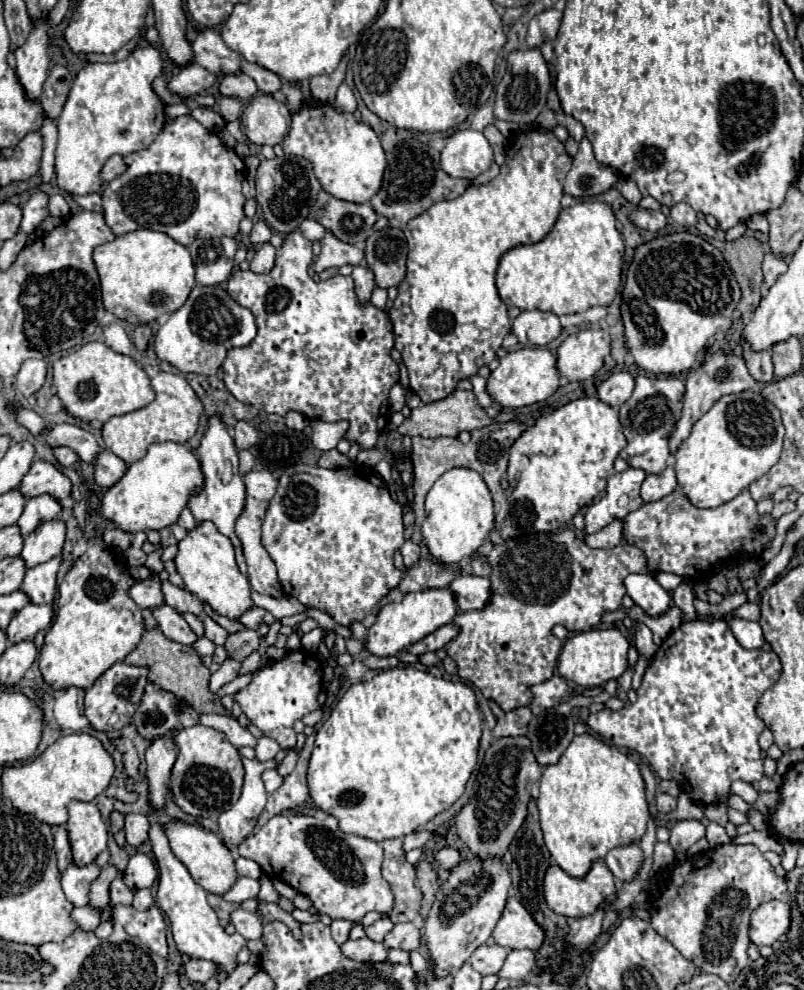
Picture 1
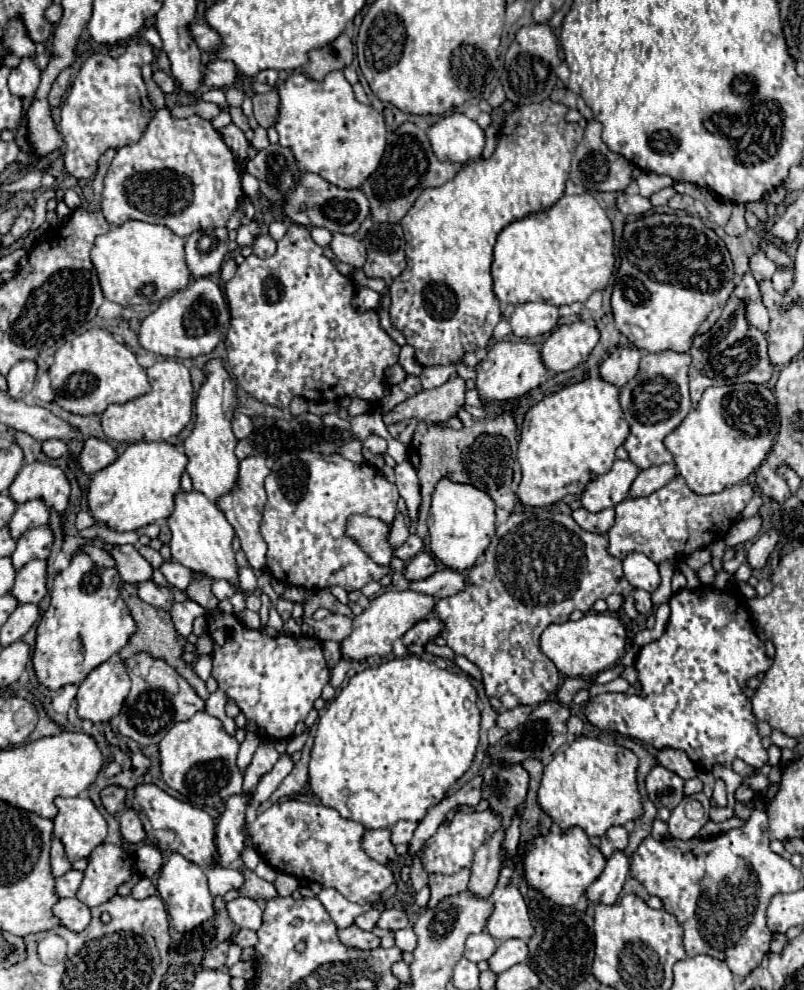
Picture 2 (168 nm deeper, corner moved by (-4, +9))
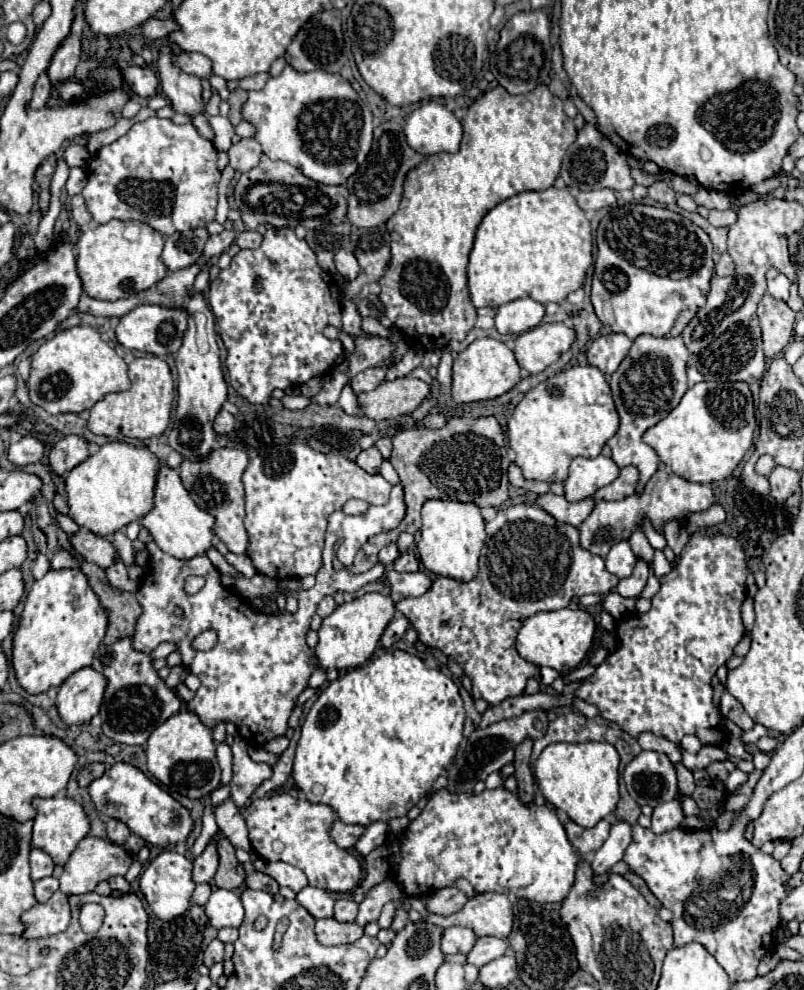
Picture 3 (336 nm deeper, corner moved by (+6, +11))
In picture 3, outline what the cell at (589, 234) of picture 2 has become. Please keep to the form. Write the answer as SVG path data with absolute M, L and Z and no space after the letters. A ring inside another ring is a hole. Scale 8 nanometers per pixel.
M543 189L543 191L523 191L499 205L495 205L479 223L475 233L475 243L469 253L467 265L467 287L471 303L479 307L499 307L503 303L531 297L537 303L561 303L571 291L583 285L585 273L593 263L591 257L593 237L591 225L583 209L577 205L575 197L567 189Z

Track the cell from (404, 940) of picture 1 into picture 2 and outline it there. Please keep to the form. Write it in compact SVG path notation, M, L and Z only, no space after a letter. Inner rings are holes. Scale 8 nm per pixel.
M385 909L381 913L381 919L377 923L377 927L381 929L389 929L389 931L399 931L399 929L405 929L409 927L409 915L405 911L399 911L399 909Z

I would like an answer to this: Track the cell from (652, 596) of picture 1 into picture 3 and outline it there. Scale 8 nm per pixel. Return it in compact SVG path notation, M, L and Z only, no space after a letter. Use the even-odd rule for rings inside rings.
M619 541L609 549L609 553L605 557L605 567L609 573L617 575L617 579L623 579L623 577L629 577L629 573L633 573L635 561L637 561L637 557L633 555L629 543Z

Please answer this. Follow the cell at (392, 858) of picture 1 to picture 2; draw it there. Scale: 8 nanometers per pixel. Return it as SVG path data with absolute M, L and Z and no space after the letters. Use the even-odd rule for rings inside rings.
M389 829L367 831L363 837L363 849L377 863L383 863L383 865L399 863L399 855L395 851L395 845L391 843L391 831Z

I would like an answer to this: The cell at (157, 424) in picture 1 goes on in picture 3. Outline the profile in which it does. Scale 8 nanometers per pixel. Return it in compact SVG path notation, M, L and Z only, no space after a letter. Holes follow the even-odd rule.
M137 357L129 363L129 379L131 389L125 393L111 393L105 395L101 401L97 401L91 407L91 417L87 427L95 435L107 435L107 437L135 437L135 439L149 439L155 435L161 435L169 425L171 405L173 405L173 377L169 371L169 365L155 357Z

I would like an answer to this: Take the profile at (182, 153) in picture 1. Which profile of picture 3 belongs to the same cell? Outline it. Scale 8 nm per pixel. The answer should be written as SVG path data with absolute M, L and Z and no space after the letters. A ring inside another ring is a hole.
M149 117L119 137L117 141L101 147L87 165L87 185L81 191L89 213L97 223L107 223L111 219L119 221L141 221L151 225L161 235L173 235L175 231L187 231L205 227L215 217L217 207L217 153L213 143L205 141L193 125L175 125L171 119Z

